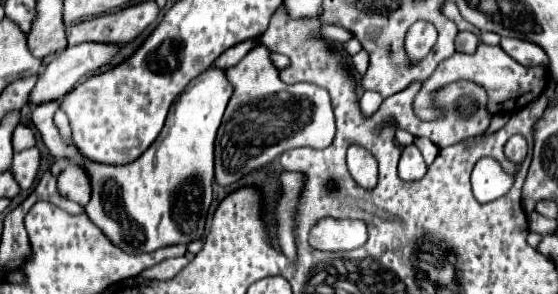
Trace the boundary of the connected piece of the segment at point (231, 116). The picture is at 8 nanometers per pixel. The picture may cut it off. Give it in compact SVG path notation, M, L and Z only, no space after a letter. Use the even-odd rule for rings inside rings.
M264 44L254 46L236 66L228 68L234 94L216 136L216 182L226 186L244 174L262 168L288 148L326 148L334 140L336 124L328 92L312 84L288 86L280 80L278 68L270 60ZM244 156L244 166L242 166Z

